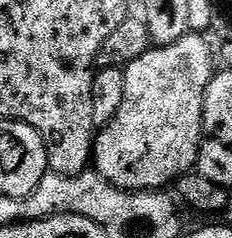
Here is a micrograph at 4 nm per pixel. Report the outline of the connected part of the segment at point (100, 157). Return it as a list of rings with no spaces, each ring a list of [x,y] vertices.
[[[190,33],[182,37],[179,41],[175,41],[166,47],[158,47],[153,45],[149,51],[143,53],[135,61],[131,61],[124,68],[127,77],[127,86],[123,92],[123,105],[119,105],[119,113],[115,113],[115,117],[96,132],[93,141],[93,157],[92,166],[97,174],[101,175],[111,185],[115,185],[121,191],[161,191],[165,186],[176,184],[177,180],[183,175],[188,175],[197,166],[197,154],[201,152],[201,122],[203,121],[203,97],[207,93],[207,85],[213,80],[215,74],[215,66],[213,67],[213,57],[215,61],[215,51],[209,48],[209,43],[205,40],[206,36],[201,33]]]

